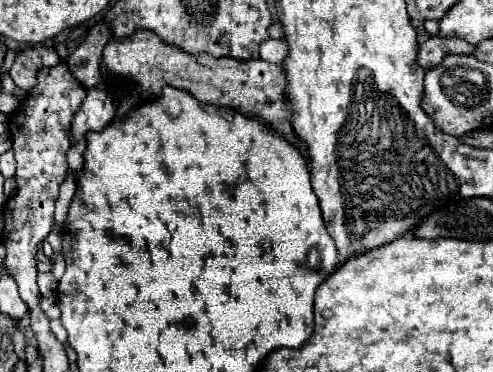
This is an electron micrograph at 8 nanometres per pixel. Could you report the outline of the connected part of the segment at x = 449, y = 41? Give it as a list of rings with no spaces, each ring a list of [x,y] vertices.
[[[429,37],[421,47],[419,47],[419,65],[423,69],[431,69],[431,67],[437,67],[437,63],[443,61],[443,57],[447,53],[459,53],[459,55],[471,55],[475,51],[477,45],[471,45],[471,43],[465,43],[463,39],[457,39],[457,37]]]

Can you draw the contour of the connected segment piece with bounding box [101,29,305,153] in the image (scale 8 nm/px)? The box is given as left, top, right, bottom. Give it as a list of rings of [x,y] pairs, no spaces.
[[[137,29],[133,37],[129,35],[125,39],[111,39],[105,45],[101,69],[107,71],[109,77],[131,79],[141,91],[159,95],[163,85],[171,85],[189,91],[201,103],[231,107],[249,117],[259,117],[263,123],[279,131],[289,143],[297,145],[301,153],[305,153],[305,145],[295,137],[291,127],[291,113],[285,107],[285,73],[279,69],[279,65],[263,63],[261,59],[239,61],[231,57],[215,59],[211,55],[189,55],[187,51],[165,43],[153,31]]]

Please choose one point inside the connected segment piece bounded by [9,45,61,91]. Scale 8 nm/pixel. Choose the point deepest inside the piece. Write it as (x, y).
(29, 60)

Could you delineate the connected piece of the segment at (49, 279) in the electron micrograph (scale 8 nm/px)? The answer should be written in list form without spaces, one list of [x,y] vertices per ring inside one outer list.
[[[37,271],[37,285],[39,285],[41,297],[53,297],[55,295],[57,281],[55,281],[53,273],[41,273],[41,271]]]

